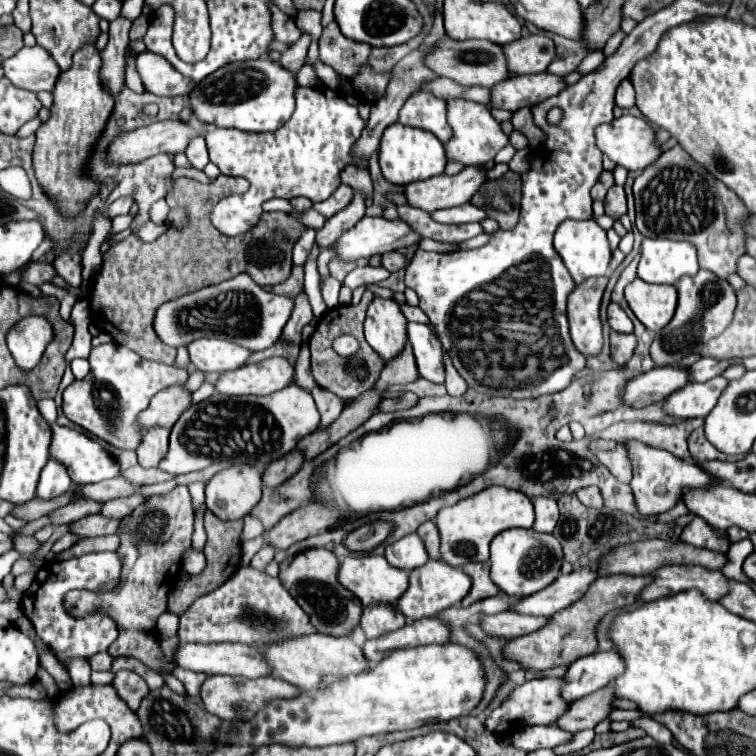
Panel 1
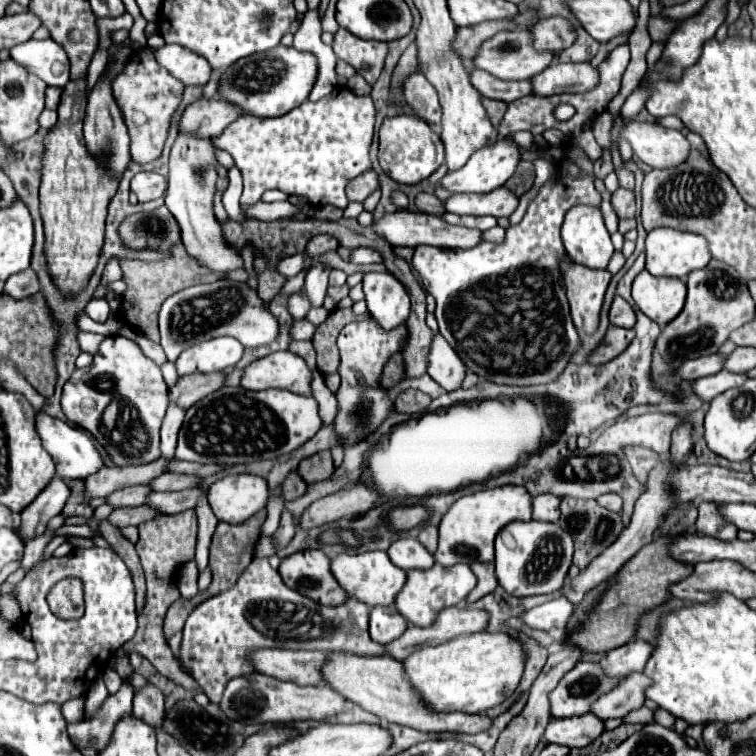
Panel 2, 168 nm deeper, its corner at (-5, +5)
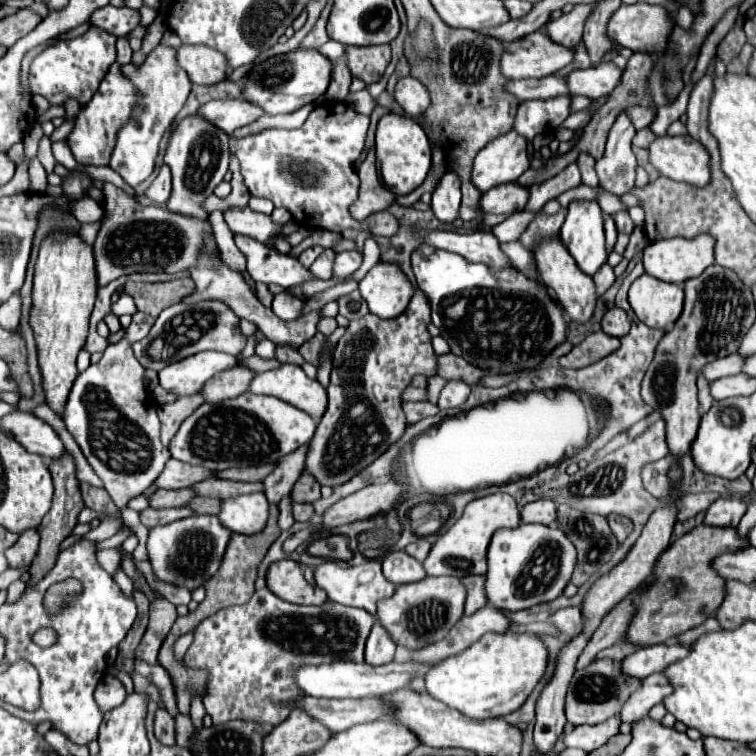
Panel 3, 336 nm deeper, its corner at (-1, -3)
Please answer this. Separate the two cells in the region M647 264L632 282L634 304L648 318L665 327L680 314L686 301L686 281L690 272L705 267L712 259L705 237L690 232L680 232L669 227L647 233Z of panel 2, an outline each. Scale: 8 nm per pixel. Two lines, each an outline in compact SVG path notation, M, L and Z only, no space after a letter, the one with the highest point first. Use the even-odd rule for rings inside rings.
M669 227L647 233L647 272L655 277L686 279L690 272L705 267L712 259L705 237L690 232L680 232Z
M644 269L632 285L634 304L660 328L676 318L685 305L684 279L655 277Z

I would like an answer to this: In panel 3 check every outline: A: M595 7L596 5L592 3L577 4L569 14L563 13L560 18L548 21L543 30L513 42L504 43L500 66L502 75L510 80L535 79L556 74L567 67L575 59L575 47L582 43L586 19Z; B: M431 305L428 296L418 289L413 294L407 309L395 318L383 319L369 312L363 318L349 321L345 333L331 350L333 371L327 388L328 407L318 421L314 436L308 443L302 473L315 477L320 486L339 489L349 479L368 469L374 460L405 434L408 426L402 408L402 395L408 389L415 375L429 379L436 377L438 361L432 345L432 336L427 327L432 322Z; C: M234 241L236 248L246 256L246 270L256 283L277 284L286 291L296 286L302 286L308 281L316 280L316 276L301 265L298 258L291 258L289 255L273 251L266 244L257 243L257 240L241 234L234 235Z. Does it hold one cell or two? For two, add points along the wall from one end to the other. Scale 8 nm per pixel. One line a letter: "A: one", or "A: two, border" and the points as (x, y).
A: two, border (543, 29), (554, 41), (574, 48)
B: one
C: one

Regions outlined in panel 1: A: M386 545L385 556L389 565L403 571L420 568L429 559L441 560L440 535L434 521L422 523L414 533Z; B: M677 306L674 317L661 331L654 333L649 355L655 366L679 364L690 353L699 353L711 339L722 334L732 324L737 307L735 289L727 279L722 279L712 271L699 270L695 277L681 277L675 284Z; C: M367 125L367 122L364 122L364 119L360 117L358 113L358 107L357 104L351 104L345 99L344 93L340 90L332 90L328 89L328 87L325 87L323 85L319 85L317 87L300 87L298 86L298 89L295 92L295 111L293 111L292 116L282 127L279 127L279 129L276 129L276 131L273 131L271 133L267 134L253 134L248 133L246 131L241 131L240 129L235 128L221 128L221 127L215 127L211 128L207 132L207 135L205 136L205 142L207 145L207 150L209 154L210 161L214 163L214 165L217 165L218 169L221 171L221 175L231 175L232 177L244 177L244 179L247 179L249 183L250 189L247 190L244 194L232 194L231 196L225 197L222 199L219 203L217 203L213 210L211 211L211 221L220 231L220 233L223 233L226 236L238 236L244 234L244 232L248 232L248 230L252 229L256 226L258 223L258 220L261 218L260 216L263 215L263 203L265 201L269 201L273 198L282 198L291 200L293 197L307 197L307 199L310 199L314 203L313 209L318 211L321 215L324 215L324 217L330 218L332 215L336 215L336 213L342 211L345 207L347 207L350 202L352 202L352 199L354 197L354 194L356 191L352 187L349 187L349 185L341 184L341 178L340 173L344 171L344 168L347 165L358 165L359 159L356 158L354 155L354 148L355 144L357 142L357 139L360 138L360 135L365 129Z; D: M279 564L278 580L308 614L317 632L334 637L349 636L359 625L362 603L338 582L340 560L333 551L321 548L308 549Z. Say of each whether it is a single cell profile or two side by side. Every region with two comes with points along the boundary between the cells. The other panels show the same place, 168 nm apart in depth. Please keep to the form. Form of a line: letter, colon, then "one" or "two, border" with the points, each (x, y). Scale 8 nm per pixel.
A: two, border (415, 531), (423, 542), (423, 547), (429, 558)
B: one
C: two, border (341, 184), (330, 196), (314, 203)
D: one

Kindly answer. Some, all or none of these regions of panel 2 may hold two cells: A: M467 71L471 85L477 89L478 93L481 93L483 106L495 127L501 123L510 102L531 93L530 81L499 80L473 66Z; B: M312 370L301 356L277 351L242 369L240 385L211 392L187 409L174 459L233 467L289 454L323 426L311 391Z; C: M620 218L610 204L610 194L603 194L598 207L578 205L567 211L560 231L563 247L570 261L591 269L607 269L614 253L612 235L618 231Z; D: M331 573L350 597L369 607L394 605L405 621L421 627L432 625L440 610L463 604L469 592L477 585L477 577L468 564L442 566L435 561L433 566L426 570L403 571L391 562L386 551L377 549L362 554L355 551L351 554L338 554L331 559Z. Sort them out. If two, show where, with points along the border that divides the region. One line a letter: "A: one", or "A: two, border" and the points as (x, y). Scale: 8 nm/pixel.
A: two, border (482, 97), (505, 101), (508, 104)
B: two, border (240, 384), (247, 389), (284, 388), (303, 395), (311, 395)
C: two, border (598, 206), (604, 226), (611, 235)
D: two, border (406, 571), (404, 583), (394, 598), (394, 604)

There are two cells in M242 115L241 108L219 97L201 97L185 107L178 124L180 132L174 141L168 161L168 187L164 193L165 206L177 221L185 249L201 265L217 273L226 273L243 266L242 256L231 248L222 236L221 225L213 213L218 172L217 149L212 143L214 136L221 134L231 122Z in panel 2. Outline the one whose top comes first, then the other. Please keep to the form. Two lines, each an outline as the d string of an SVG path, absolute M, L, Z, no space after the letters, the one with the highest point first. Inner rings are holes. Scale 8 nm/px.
M201 97L185 107L178 124L180 134L213 139L242 115L241 108L219 97Z
M178 134L170 151L168 161L168 187L164 193L165 206L177 221L185 249L201 265L208 266L217 273L226 273L243 266L242 256L231 248L222 236L221 225L213 213L218 172L216 165L217 149L212 139L199 139L196 136Z

